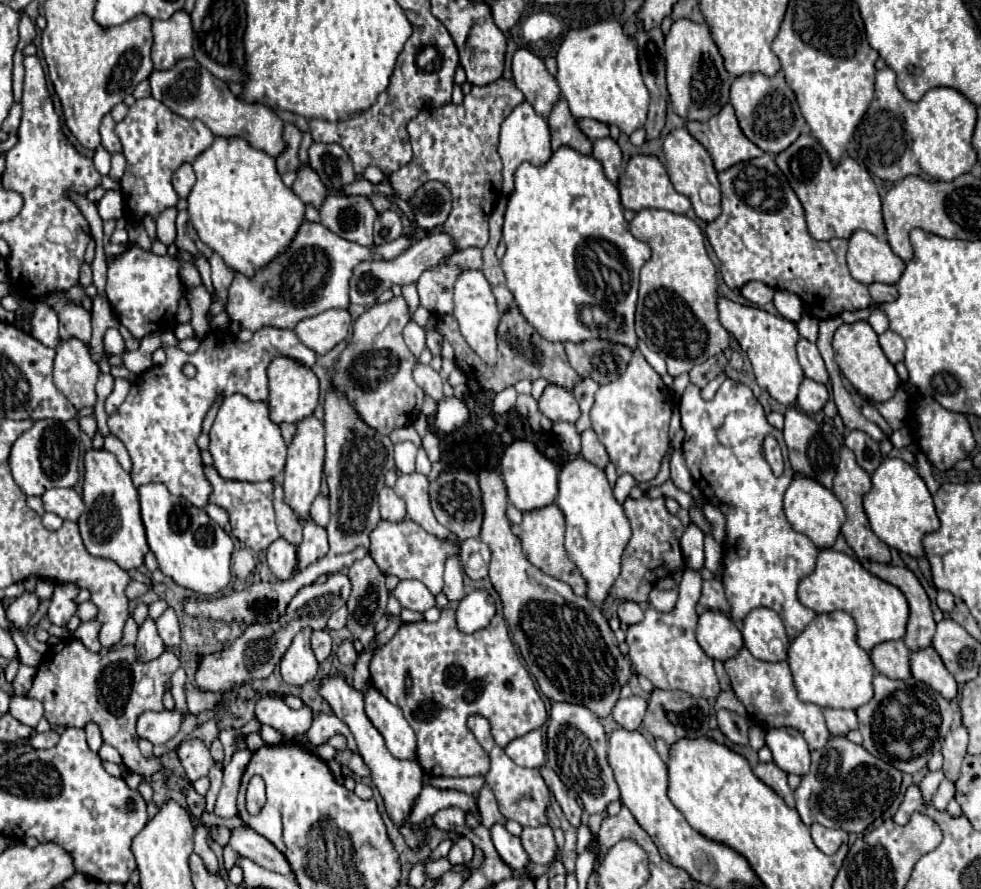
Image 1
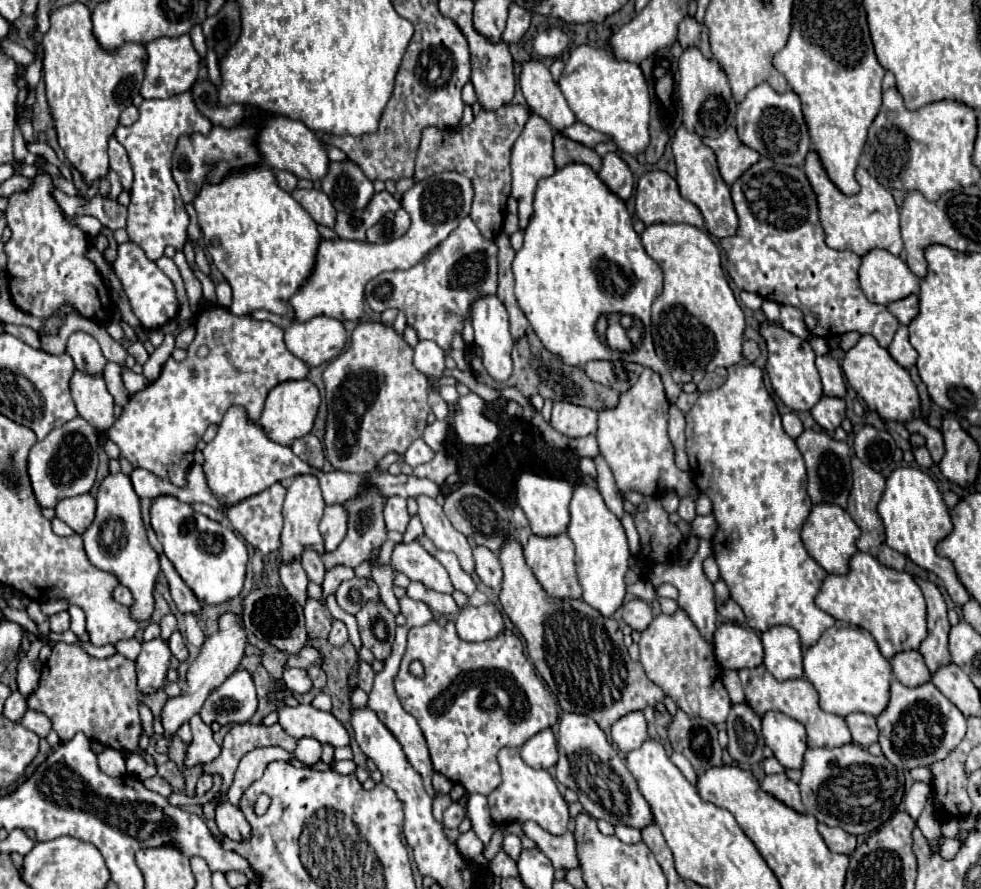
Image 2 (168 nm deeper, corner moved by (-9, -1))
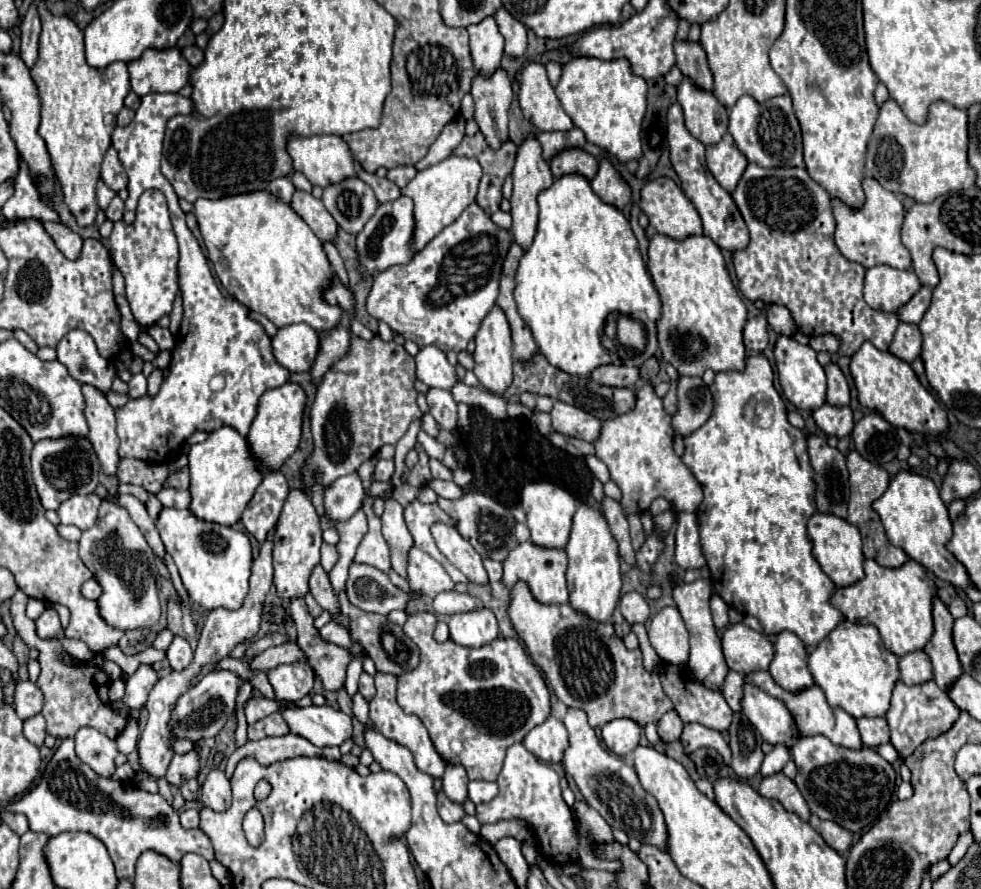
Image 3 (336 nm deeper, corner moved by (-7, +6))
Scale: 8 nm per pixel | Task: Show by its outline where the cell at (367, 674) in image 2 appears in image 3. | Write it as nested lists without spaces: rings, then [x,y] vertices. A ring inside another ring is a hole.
[[[361,673],[361,679],[359,679],[359,693],[365,697],[365,701],[371,701],[375,697],[375,683],[373,683],[373,677],[367,675],[367,673]]]

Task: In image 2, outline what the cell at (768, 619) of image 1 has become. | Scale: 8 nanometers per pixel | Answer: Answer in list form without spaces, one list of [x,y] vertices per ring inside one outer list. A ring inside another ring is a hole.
[[[773,626],[761,634],[761,642],[763,642],[763,650],[765,650],[763,664],[777,680],[789,680],[789,678],[803,676],[803,664],[801,664],[803,652],[801,652],[801,640],[799,640],[797,630],[793,630],[789,626]]]

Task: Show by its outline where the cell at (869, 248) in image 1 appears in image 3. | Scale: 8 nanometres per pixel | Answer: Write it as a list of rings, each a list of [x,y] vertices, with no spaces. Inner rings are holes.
[[[877,265],[865,273],[865,301],[869,307],[897,313],[917,291],[921,283],[917,275],[901,269],[891,269],[889,265]]]

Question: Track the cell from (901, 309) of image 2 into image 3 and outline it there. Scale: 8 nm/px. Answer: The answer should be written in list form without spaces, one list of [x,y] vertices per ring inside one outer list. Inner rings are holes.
[[[921,287],[919,293],[915,293],[915,297],[911,297],[911,301],[899,311],[899,319],[903,323],[919,323],[931,305],[931,293],[931,287]]]

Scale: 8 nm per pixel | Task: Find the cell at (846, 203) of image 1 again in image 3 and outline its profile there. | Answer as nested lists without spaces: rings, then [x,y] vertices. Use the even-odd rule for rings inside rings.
[[[865,177],[863,179],[863,191],[865,191],[865,205],[859,211],[849,209],[839,199],[833,199],[833,213],[837,219],[837,231],[835,231],[835,243],[843,257],[849,261],[855,261],[863,265],[865,269],[875,265],[891,265],[895,269],[911,269],[911,255],[901,243],[901,225],[905,217],[905,209],[901,199],[883,189],[875,179]]]

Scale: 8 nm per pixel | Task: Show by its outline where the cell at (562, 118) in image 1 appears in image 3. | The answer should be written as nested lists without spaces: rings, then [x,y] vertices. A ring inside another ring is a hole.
[[[567,149],[551,159],[551,173],[555,179],[577,173],[583,175],[587,181],[591,181],[597,173],[597,161],[593,155],[581,151],[581,149]]]

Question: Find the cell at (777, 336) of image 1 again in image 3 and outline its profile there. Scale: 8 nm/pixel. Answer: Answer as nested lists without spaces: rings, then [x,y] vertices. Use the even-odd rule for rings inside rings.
[[[779,337],[775,343],[775,361],[779,371],[779,383],[783,389],[783,395],[797,407],[797,409],[809,409],[815,411],[825,403],[827,393],[827,381],[825,371],[817,361],[817,353],[809,345],[801,345],[791,337]]]

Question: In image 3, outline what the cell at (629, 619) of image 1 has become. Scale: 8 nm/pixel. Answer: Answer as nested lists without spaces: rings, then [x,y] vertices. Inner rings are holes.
[[[631,591],[631,593],[625,593],[619,601],[619,609],[621,609],[621,615],[625,617],[625,621],[629,625],[635,625],[635,623],[645,623],[647,617],[649,617],[649,605],[645,601],[643,595]]]

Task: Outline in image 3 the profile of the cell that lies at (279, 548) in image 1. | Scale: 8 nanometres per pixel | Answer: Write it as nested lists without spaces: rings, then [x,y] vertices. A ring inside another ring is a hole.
[[[291,601],[289,611],[297,625],[297,645],[305,653],[307,663],[313,667],[327,691],[341,691],[345,687],[345,671],[351,663],[351,653],[339,645],[325,643],[319,637],[305,601]]]

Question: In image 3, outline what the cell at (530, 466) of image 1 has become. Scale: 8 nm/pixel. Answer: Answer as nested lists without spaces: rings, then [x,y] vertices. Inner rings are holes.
[[[527,485],[521,493],[521,507],[527,515],[527,527],[531,531],[531,541],[539,547],[547,549],[565,549],[571,533],[571,517],[577,511],[577,501],[567,493],[565,489],[559,489],[557,485]]]

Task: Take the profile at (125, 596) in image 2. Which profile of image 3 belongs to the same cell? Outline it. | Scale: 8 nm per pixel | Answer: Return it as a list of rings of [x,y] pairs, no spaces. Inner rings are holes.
[[[89,579],[89,581],[85,581],[83,587],[81,587],[81,595],[83,595],[85,599],[97,599],[97,597],[101,595],[101,585],[99,585],[95,579]]]

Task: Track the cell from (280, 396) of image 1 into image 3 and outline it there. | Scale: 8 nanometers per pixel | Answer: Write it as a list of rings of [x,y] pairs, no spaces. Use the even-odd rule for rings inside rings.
[[[285,383],[281,387],[269,389],[259,401],[259,413],[247,435],[251,455],[261,463],[263,471],[277,471],[297,449],[301,439],[301,421],[305,409],[305,393],[295,383]]]

